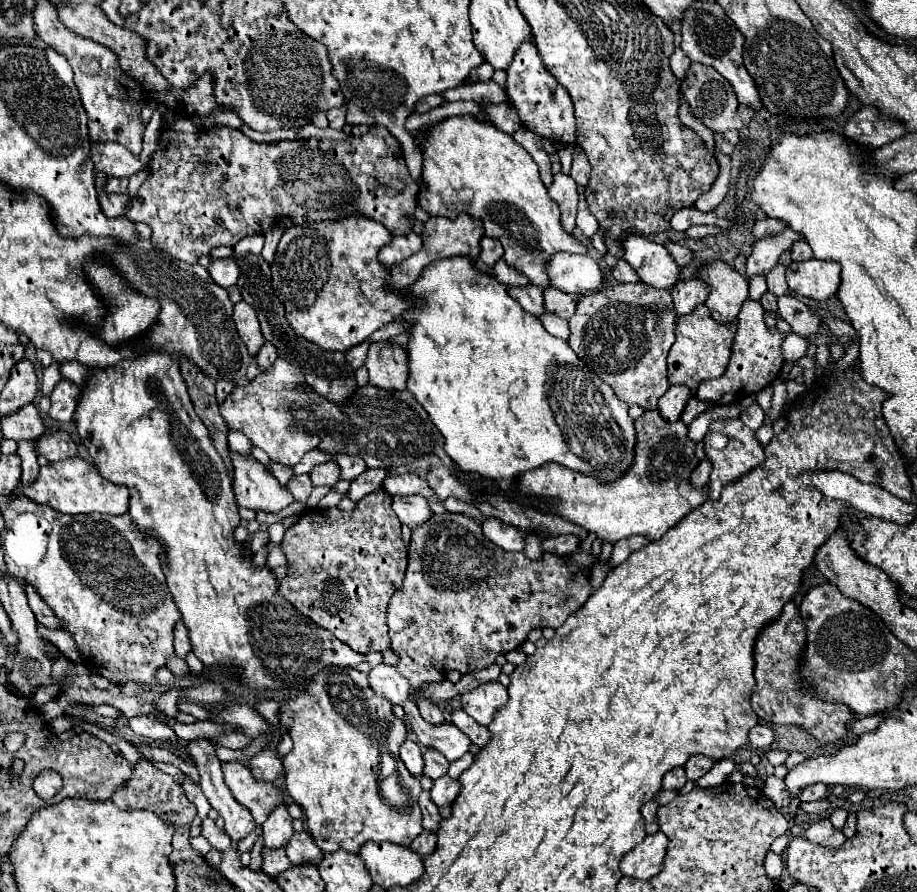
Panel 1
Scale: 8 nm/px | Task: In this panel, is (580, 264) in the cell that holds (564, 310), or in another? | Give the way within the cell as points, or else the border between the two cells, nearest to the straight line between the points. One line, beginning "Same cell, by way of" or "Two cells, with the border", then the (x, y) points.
Two cells, with the border (550, 286), (557, 287), (558, 289), (560, 289), (560, 291), (565, 291), (566, 293), (568, 293), (568, 295), (575, 295), (576, 297)

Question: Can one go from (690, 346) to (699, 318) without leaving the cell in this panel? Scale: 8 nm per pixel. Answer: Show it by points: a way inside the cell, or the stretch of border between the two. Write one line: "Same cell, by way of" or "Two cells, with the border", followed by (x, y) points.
Same cell, by way of (695, 350)

